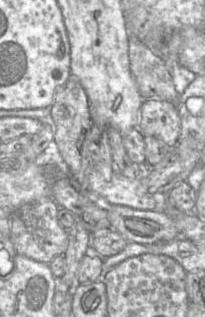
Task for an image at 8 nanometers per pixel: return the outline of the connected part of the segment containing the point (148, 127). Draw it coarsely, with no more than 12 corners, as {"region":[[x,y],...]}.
{"region":[[145,99],[137,128],[172,149],[181,130],[177,105]]}

